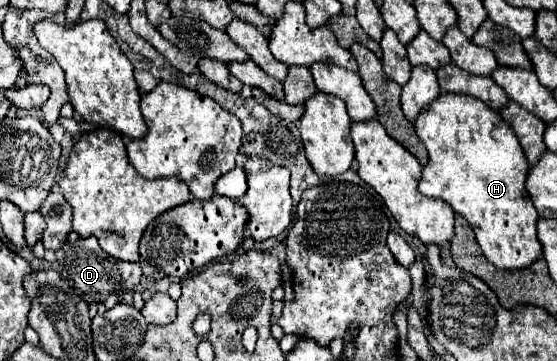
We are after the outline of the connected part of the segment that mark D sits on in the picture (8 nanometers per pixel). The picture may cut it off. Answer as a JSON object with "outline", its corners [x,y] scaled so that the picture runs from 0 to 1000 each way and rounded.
{"outline":[[[144,659],[133,676],[115,676],[108,693],[101,693],[101,715],[108,731],[111,776],[158,842],[183,837],[197,853],[215,837],[215,820],[226,803],[233,803],[237,792],[248,792],[255,770],[251,731],[201,715],[176,681],[172,659]]]}

